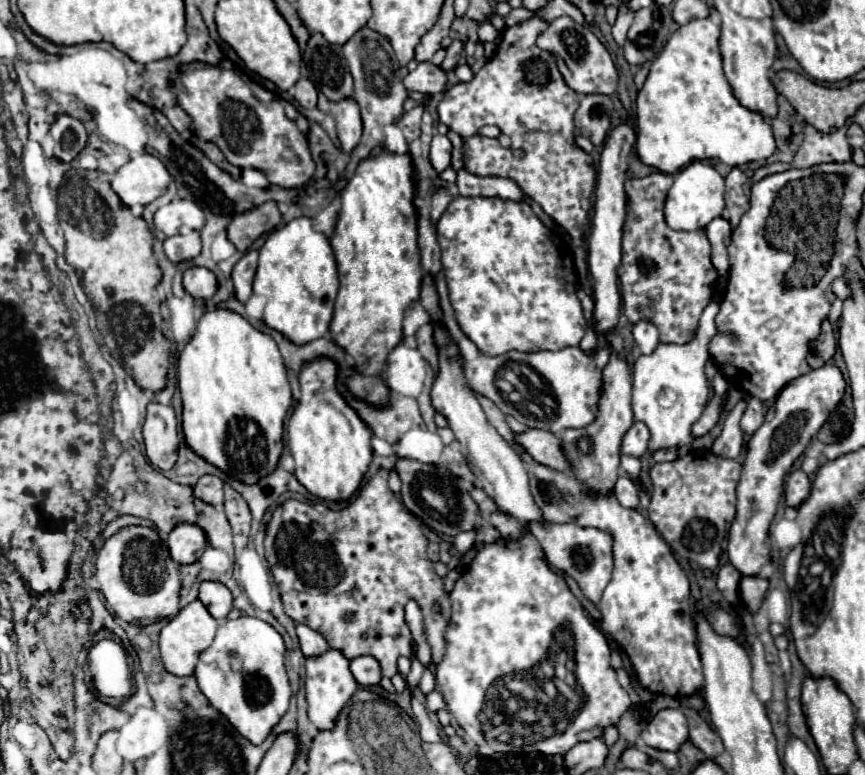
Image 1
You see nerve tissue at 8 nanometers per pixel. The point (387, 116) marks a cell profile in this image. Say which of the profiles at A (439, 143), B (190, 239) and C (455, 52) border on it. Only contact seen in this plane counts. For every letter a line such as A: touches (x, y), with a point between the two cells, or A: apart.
A: apart
B: apart
C: apart

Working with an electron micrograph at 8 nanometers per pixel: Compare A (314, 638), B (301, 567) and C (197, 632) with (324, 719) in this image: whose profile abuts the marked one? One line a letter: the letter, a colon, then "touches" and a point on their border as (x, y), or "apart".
A: touches (319, 656)
B: touches (340, 652)
C: apart

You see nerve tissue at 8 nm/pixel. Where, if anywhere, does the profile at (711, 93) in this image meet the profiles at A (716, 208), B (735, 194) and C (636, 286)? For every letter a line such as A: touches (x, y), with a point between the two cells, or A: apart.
A: touches (688, 164)
B: touches (736, 166)
C: touches (664, 172)

